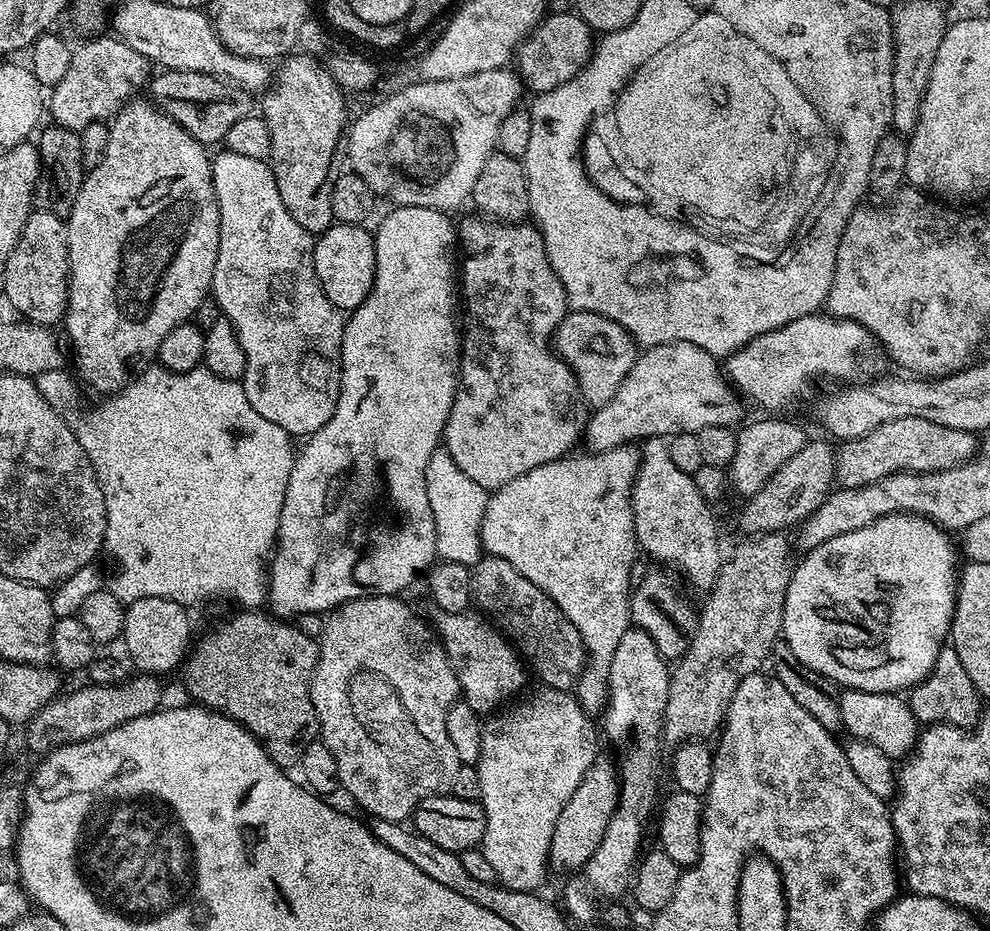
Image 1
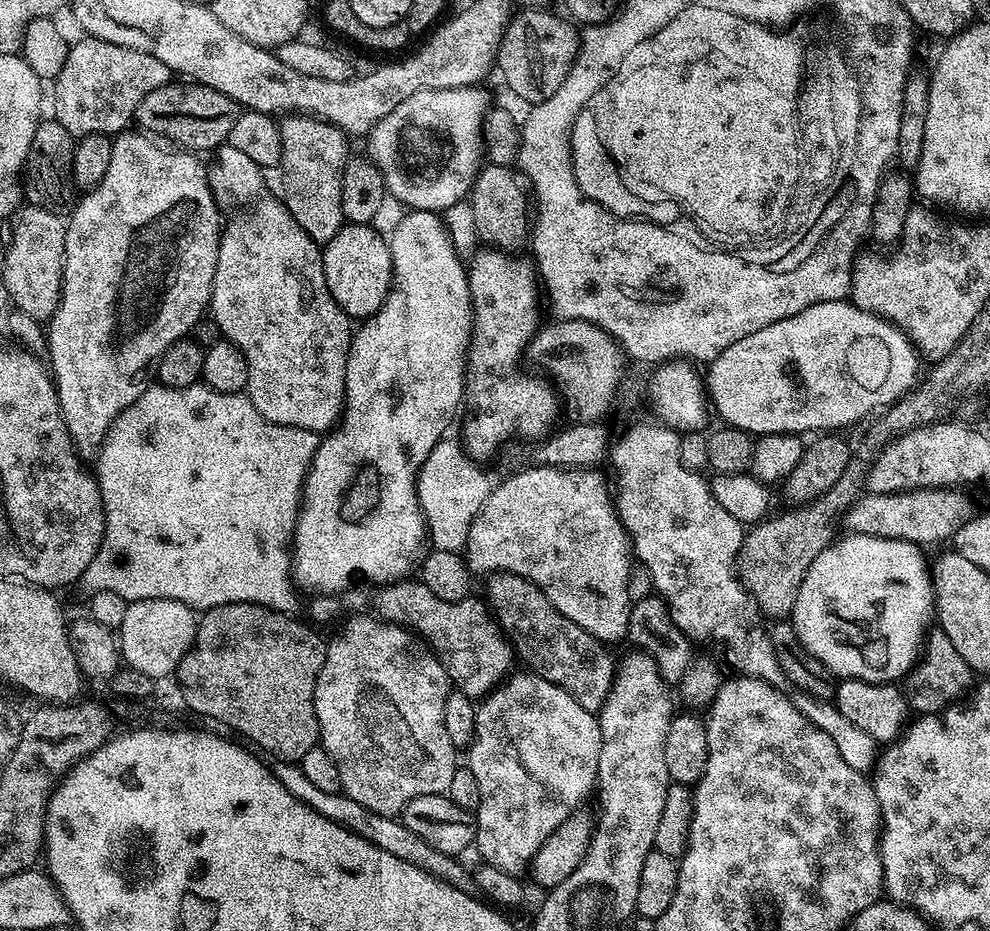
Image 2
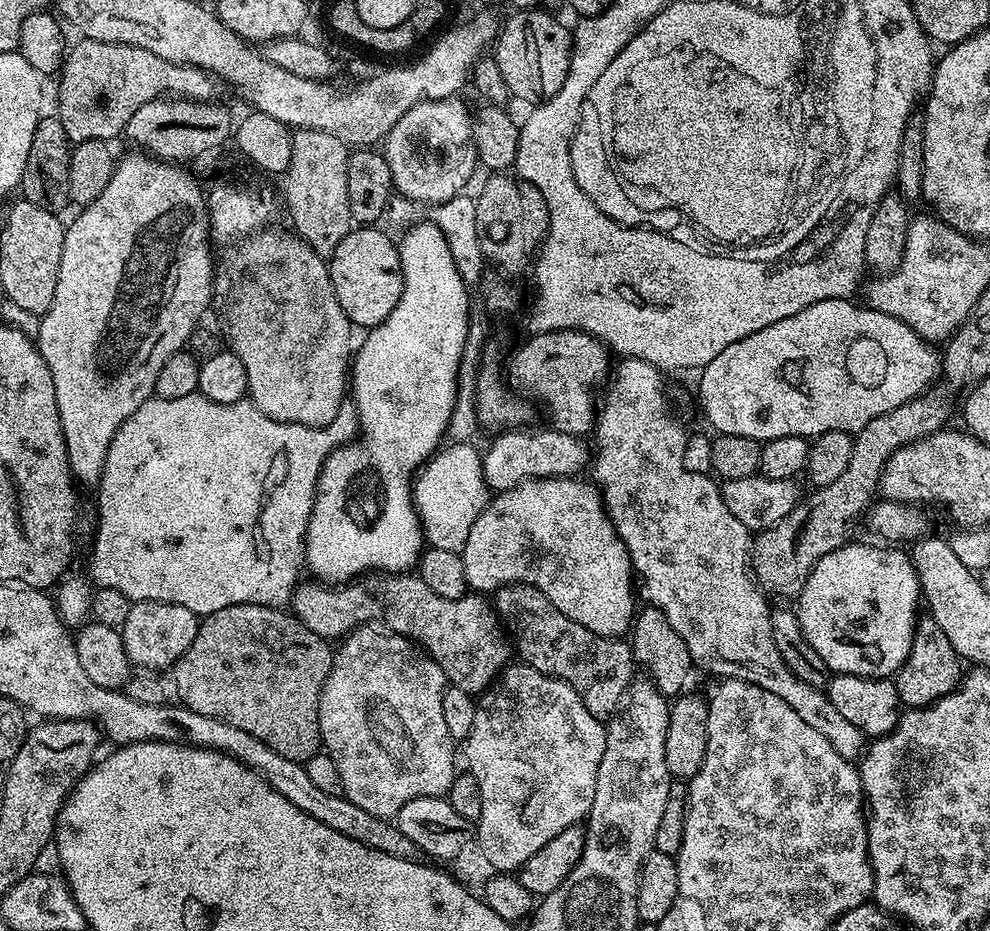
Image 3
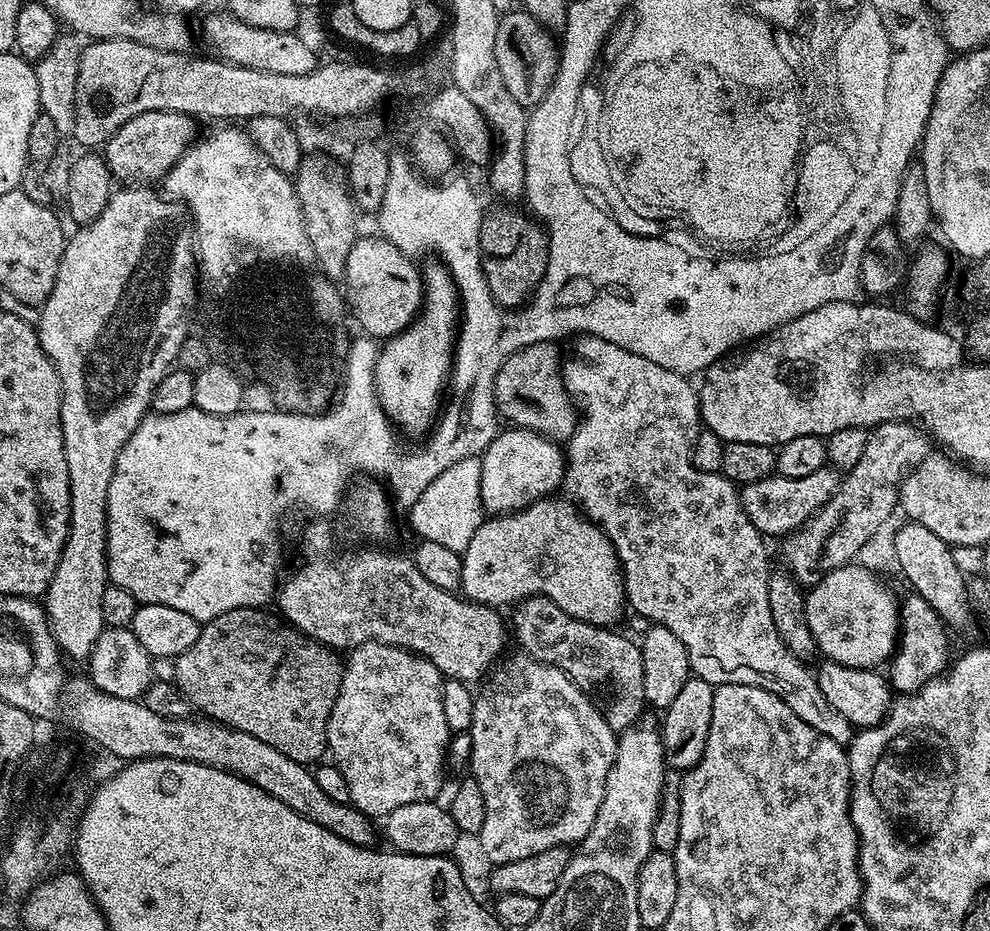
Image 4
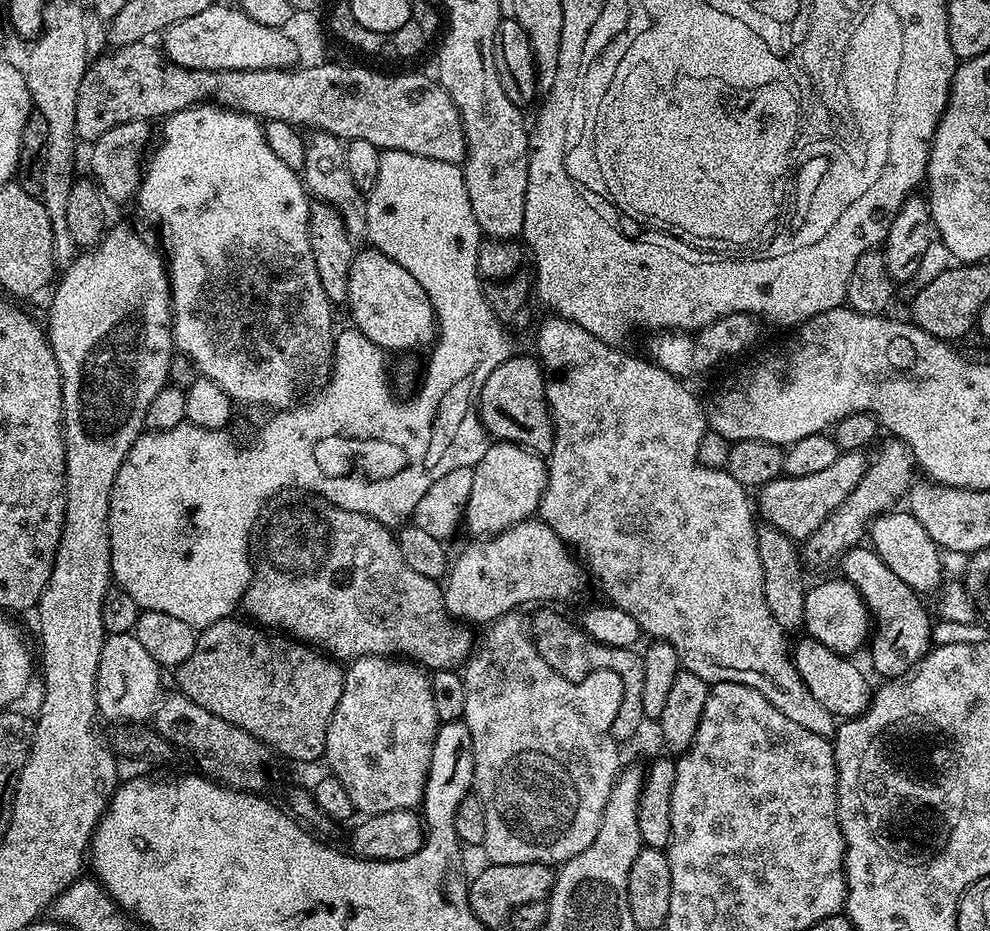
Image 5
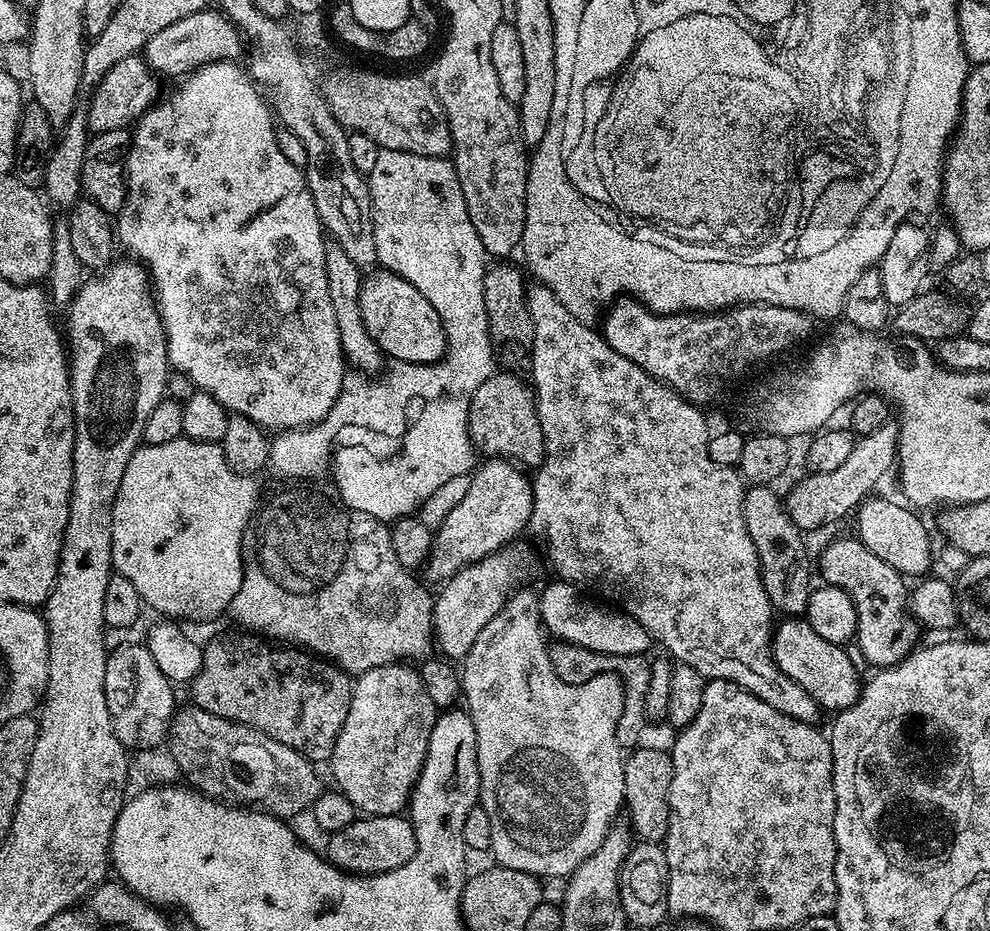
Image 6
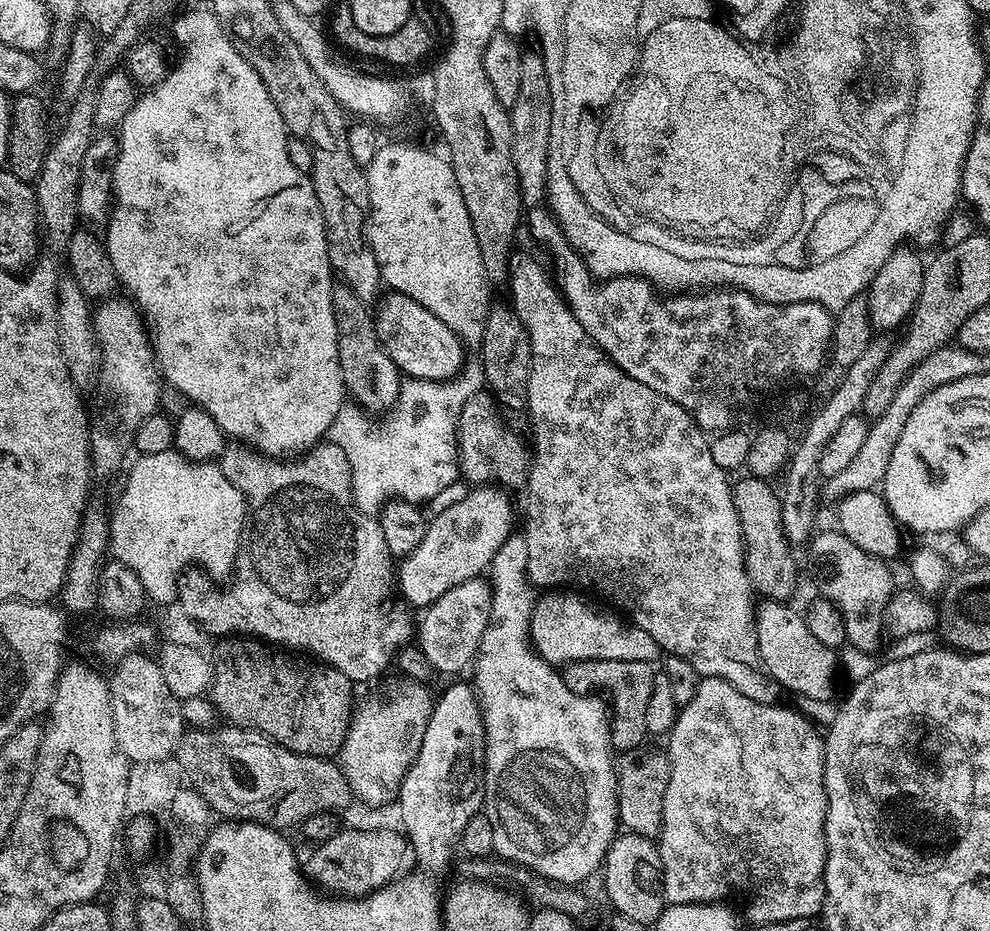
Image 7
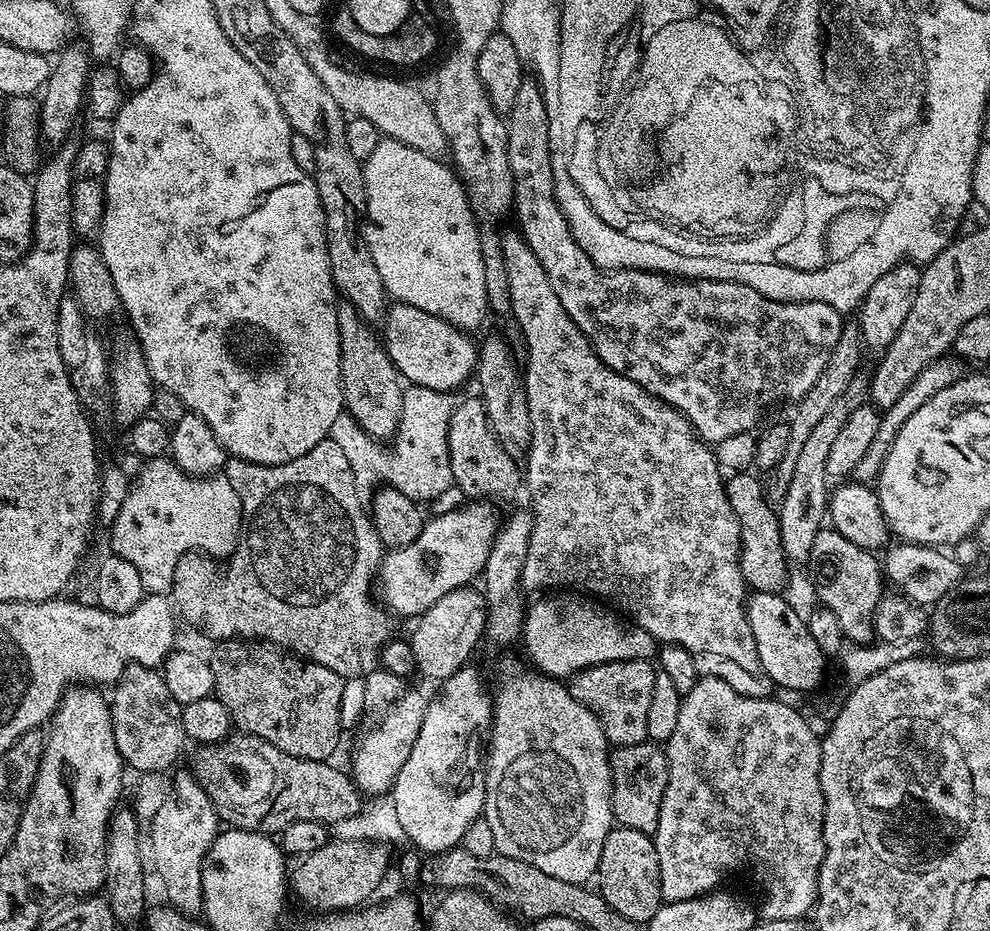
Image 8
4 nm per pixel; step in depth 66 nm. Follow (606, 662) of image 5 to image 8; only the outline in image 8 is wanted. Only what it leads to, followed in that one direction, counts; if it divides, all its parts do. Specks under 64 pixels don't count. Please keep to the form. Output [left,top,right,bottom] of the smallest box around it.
[566,660,657,748]

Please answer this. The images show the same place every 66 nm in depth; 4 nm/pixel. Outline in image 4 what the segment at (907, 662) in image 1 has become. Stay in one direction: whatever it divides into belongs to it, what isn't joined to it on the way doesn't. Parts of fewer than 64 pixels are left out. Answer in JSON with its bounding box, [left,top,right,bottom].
[804,562,900,670]

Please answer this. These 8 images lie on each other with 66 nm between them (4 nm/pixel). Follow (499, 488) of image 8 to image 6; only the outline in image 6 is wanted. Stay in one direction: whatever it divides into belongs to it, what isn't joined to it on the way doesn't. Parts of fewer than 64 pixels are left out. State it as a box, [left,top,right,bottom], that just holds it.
[468,370,544,470]

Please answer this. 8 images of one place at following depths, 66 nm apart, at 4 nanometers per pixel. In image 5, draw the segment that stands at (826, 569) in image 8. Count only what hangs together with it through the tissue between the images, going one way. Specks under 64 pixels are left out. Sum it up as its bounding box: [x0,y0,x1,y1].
[838,546,933,678]

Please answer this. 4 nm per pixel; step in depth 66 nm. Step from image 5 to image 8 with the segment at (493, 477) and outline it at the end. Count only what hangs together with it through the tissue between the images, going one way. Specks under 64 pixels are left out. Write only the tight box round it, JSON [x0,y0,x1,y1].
[378,502,501,616]

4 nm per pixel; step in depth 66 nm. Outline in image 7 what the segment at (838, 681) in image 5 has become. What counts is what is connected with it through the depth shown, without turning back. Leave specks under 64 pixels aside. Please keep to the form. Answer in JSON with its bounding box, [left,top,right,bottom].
[756,599,838,700]

